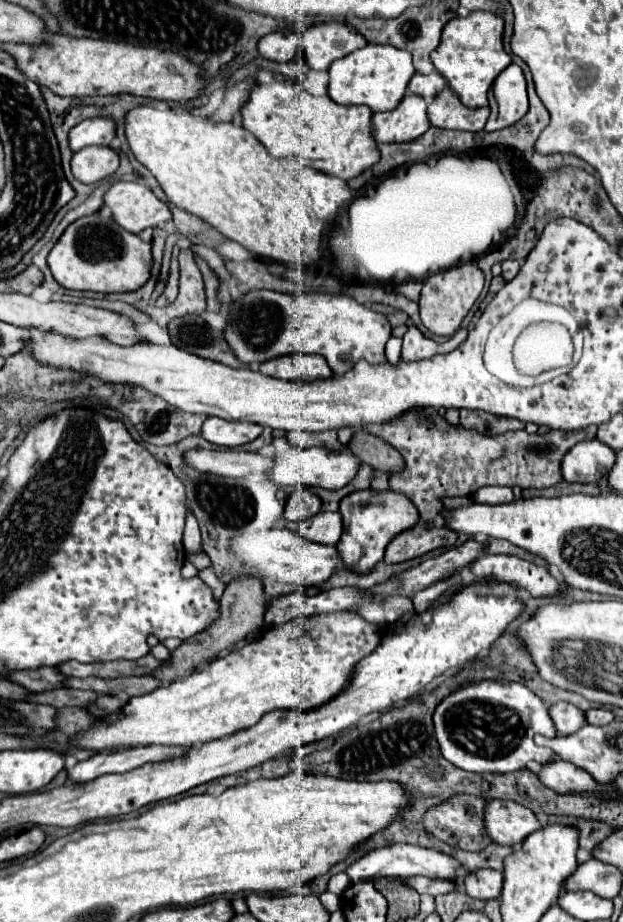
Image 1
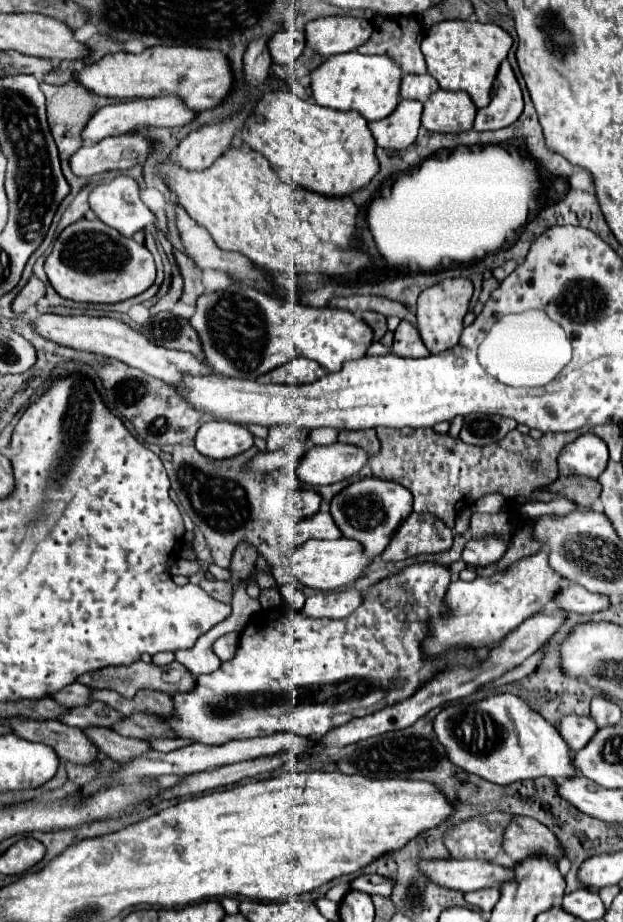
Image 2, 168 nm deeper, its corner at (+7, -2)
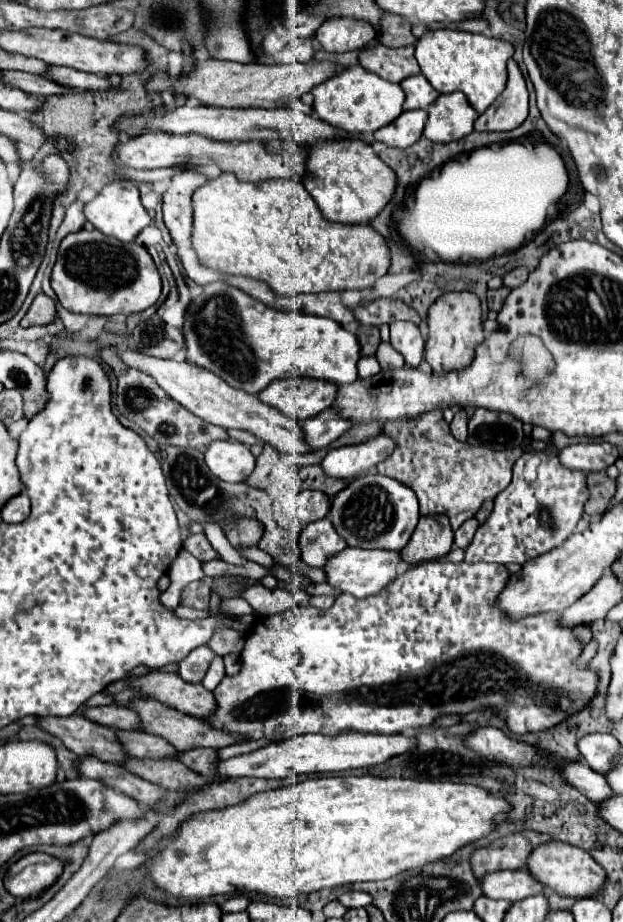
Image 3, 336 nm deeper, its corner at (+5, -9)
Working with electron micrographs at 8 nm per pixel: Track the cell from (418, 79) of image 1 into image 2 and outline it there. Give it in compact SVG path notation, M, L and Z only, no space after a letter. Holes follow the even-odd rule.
M429 74L403 76L403 82L401 82L401 98L409 98L409 100L425 102L429 98L429 94L433 94L437 90L439 90L439 84Z

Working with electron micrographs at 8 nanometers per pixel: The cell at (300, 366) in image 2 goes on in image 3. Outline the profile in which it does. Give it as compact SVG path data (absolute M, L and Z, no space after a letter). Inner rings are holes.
M293 377L273 381L259 393L259 399L291 417L297 417L299 421L305 421L329 409L337 397L337 391L339 387L335 383L323 379Z

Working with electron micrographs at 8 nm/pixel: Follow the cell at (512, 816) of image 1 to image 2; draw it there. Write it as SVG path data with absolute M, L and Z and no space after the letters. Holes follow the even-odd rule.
M519 814L513 816L509 826L505 828L501 848L515 862L521 862L535 852L547 854L553 860L559 860L563 856L561 842L547 826L529 816L519 816Z

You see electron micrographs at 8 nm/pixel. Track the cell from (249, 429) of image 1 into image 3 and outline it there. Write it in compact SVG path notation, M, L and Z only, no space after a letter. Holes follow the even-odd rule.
M213 441L205 451L205 463L211 473L227 483L245 481L255 469L255 457L239 441Z

